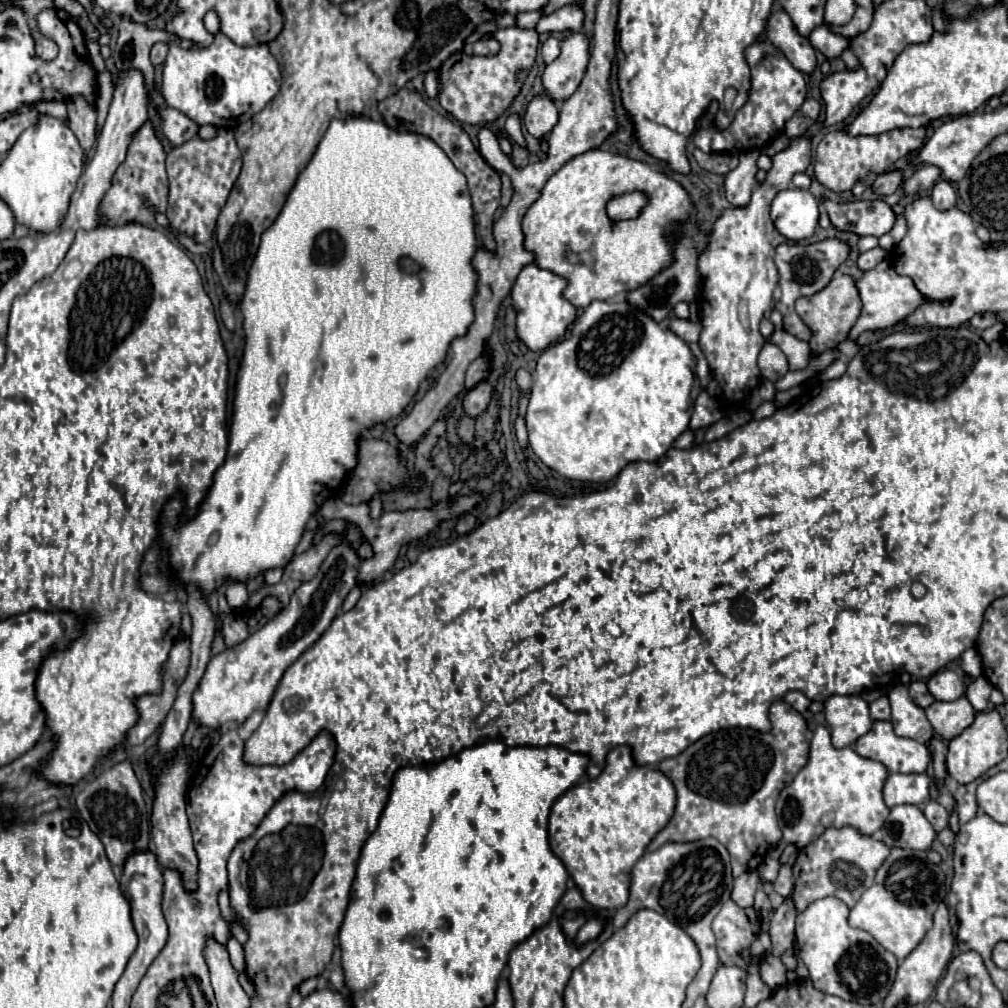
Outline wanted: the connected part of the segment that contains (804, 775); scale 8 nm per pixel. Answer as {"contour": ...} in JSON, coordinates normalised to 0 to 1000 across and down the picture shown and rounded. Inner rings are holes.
{"contour":[[[812,721],[804,737],[804,753],[800,761],[788,771],[788,775],[776,783],[770,809],[778,826],[776,834],[766,844],[768,852],[774,852],[776,842],[782,836],[790,836],[794,842],[812,832],[821,820],[849,820],[857,828],[865,828],[875,820],[883,803],[875,793],[875,781],[881,771],[881,763],[865,753],[853,751],[845,741],[829,743],[823,735],[823,725]]]}

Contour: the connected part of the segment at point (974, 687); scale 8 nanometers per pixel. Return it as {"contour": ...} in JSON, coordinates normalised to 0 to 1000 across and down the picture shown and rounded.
{"contour":[[[968,672],[958,684],[958,693],[964,697],[964,701],[968,705],[978,705],[982,686],[984,686],[984,680],[980,678],[980,674],[978,672]]]}

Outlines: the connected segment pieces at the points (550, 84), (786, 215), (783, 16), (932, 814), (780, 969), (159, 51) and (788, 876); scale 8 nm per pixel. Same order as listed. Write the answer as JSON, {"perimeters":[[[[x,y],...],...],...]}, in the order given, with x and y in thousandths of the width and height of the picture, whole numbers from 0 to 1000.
{"perimeters":[[[[577,31],[565,33],[558,41],[558,53],[554,55],[554,59],[542,64],[542,70],[538,74],[540,90],[550,100],[563,98],[573,88],[581,72],[583,59],[585,59],[585,39]]],[[[782,186],[768,195],[764,215],[770,227],[784,239],[796,239],[808,233],[812,223],[812,199],[800,188]]],[[[770,11],[762,17],[762,39],[772,47],[780,59],[796,72],[806,72],[810,68],[810,51],[800,37],[794,37],[786,19],[780,11]]],[[[923,793],[923,795],[917,797],[915,805],[917,805],[919,813],[925,816],[925,820],[927,820],[929,824],[935,824],[935,822],[940,818],[940,805],[938,805],[933,797],[929,797],[929,795]]],[[[764,947],[762,951],[758,951],[758,955],[754,957],[754,969],[756,973],[764,979],[764,981],[772,981],[776,977],[780,977],[780,961],[774,953],[774,949]]],[[[153,43],[151,51],[149,51],[149,61],[153,64],[161,64],[165,59],[165,53],[167,53],[167,43]]],[[[778,856],[774,859],[772,870],[770,874],[766,876],[768,884],[774,886],[776,890],[784,890],[788,882],[788,870],[786,867],[786,860],[784,856]]]]}

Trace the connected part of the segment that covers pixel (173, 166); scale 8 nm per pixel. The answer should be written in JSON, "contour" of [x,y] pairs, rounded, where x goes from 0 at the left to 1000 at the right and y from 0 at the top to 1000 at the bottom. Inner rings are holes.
{"contour":[[[218,128],[208,140],[188,138],[181,146],[173,146],[165,158],[165,170],[169,178],[167,193],[167,217],[173,227],[190,235],[194,241],[202,241],[210,235],[218,207],[222,205],[226,191],[236,178],[240,166],[240,154],[234,146],[230,128]]]}

